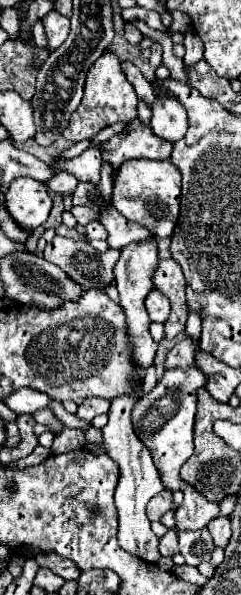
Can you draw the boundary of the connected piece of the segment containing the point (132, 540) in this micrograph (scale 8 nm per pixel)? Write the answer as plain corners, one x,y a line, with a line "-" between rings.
137,395
135,397
117,397
115,401
111,401
109,423
101,429
103,437
105,437
103,447
105,447
105,453
119,463
119,469
121,469
119,485
115,489
115,507
119,511
119,545
125,551
141,557
143,561
157,563
161,559
159,549
157,549
159,539
155,537
155,533
151,533
149,519
145,515
145,505
149,503
149,499
153,495
161,493
165,487
159,479
157,467
151,459
151,453
147,451
143,441
139,441
139,437
133,431
131,409
133,409
135,401
137,401

